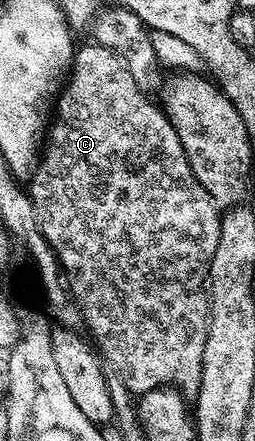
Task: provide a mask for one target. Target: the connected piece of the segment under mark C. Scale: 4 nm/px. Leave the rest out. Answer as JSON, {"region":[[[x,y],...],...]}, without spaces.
{"region":[[[88,42],[76,49],[73,54],[72,69],[55,101],[55,119],[47,132],[47,143],[43,148],[37,171],[32,173],[27,191],[33,198],[33,209],[37,215],[37,226],[41,235],[57,255],[57,263],[63,273],[67,291],[81,313],[84,327],[93,331],[92,339],[103,357],[104,363],[131,390],[151,388],[174,388],[185,398],[196,397],[201,389],[201,367],[203,366],[203,346],[207,346],[209,329],[209,293],[207,281],[211,258],[215,246],[219,246],[221,212],[211,194],[195,178],[187,162],[187,154],[179,142],[179,134],[171,126],[164,112],[136,84],[128,66],[111,50],[94,42]]]}

